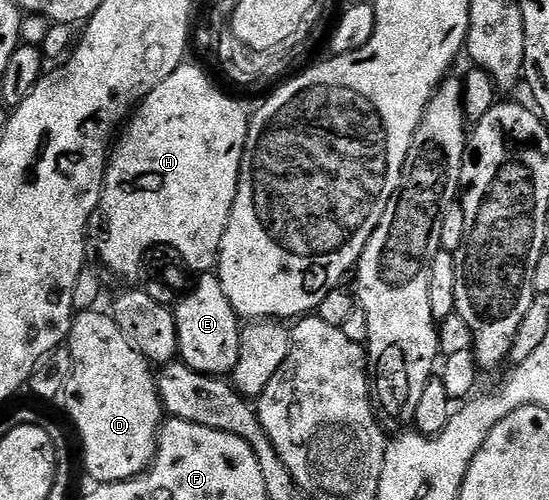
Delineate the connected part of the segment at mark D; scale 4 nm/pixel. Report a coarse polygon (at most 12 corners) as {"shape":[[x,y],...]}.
{"shape":[[75,313],[64,403],[93,481],[158,453],[151,363],[109,313]]}

